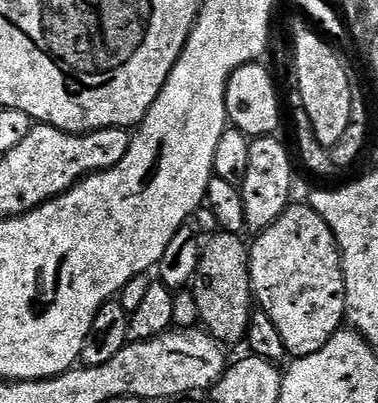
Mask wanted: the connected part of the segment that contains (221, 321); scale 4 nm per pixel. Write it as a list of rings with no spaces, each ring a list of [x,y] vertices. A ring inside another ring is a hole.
[[[218,231],[215,234],[209,240],[207,238],[202,245],[199,266],[193,276],[191,291],[197,302],[200,323],[209,335],[225,346],[237,343],[240,345],[245,339],[247,326],[252,323],[254,303],[250,286],[249,247],[246,241],[241,240],[243,238],[238,233]]]

